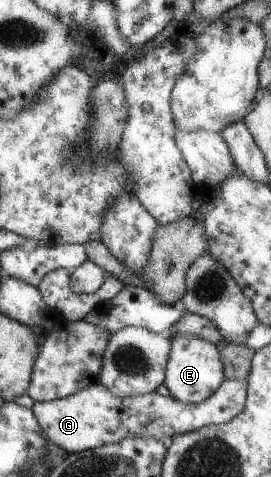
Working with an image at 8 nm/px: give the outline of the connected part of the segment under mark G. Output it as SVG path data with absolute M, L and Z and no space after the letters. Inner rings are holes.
M227 378L211 397L196 404L182 402L171 394L163 396L157 392L120 398L103 384L97 383L64 398L35 402L31 411L46 439L62 447L65 452L73 453L92 450L105 444L118 444L127 438L155 438L168 442L174 435L225 423L244 410L247 394L247 381Z

